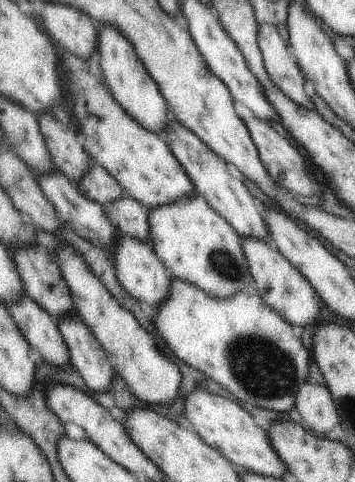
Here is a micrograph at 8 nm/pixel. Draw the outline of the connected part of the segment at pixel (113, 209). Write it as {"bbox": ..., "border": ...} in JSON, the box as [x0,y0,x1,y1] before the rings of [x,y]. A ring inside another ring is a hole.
{"bbox":[103,197,151,242],"border":[[[119,197],[103,205],[105,217],[119,228],[121,234],[129,235],[137,241],[151,242],[149,211],[132,197]]]}

